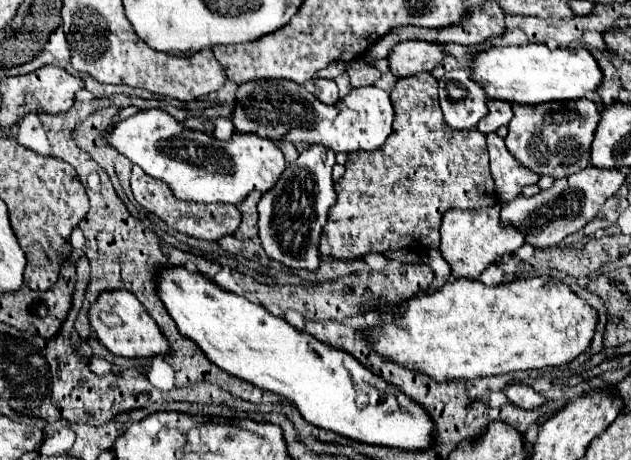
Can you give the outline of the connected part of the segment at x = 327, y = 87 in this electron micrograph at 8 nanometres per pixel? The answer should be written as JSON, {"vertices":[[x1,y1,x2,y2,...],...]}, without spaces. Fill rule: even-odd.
{"vertices":[[315,78,315,98,321,98,323,104,333,104,339,98,339,90,337,84,333,80,325,80,325,78]]}

